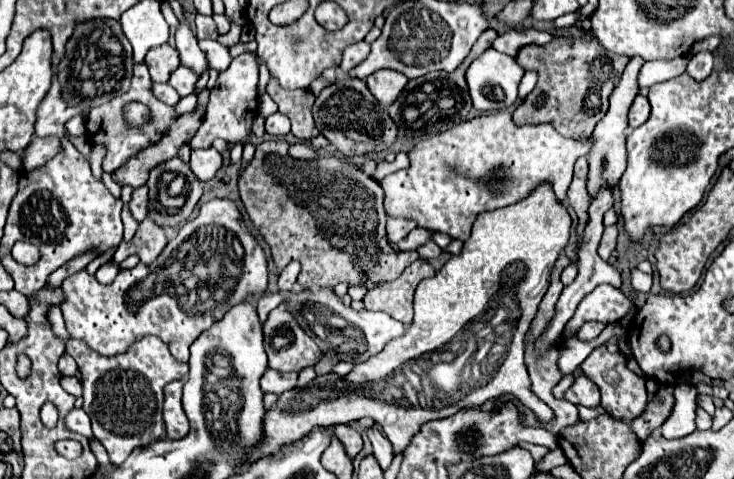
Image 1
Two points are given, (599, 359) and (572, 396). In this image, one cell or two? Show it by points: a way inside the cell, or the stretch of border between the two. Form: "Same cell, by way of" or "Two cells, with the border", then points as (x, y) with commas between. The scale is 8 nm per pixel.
Two cells, with the border (578, 372), (582, 372), (584, 376), (590, 378), (590, 380), (592, 380), (592, 382), (594, 382), (594, 384), (598, 386), (601, 394), (601, 404)

